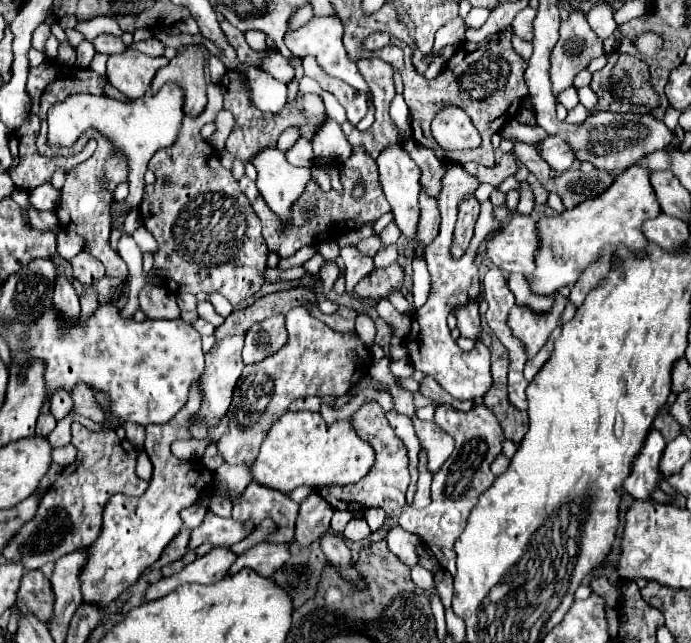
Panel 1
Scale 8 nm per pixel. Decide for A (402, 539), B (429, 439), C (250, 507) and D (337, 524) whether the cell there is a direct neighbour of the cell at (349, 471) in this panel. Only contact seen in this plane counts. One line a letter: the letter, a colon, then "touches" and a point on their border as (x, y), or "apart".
A: apart
B: apart
C: touches (269, 487)
D: apart

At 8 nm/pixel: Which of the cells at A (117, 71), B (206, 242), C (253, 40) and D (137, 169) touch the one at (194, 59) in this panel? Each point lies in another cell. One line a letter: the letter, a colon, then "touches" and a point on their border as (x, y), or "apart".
A: touches (156, 74)
B: touches (204, 108)
C: apart
D: touches (177, 88)

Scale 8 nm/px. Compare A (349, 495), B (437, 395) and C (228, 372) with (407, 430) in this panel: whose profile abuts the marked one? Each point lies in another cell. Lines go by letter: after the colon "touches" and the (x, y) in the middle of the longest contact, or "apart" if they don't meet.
A: touches (406, 452)
B: apart
C: apart

